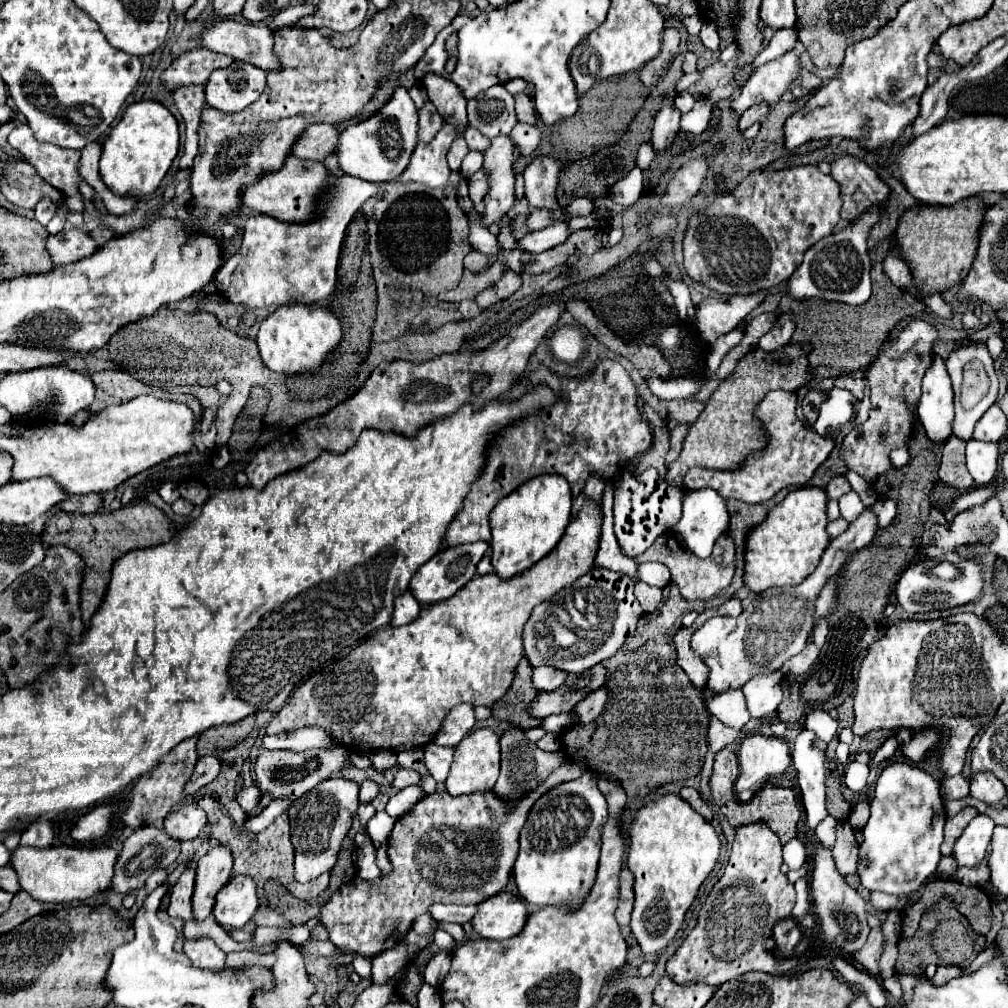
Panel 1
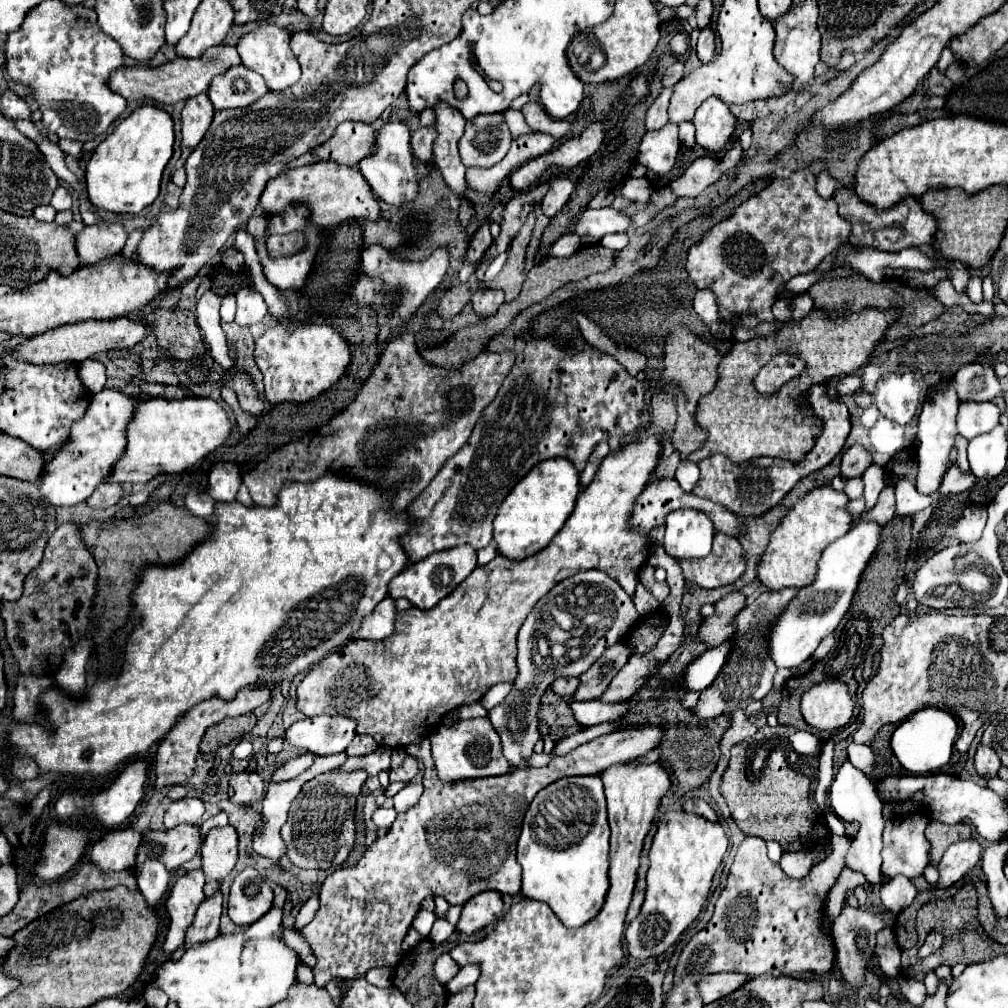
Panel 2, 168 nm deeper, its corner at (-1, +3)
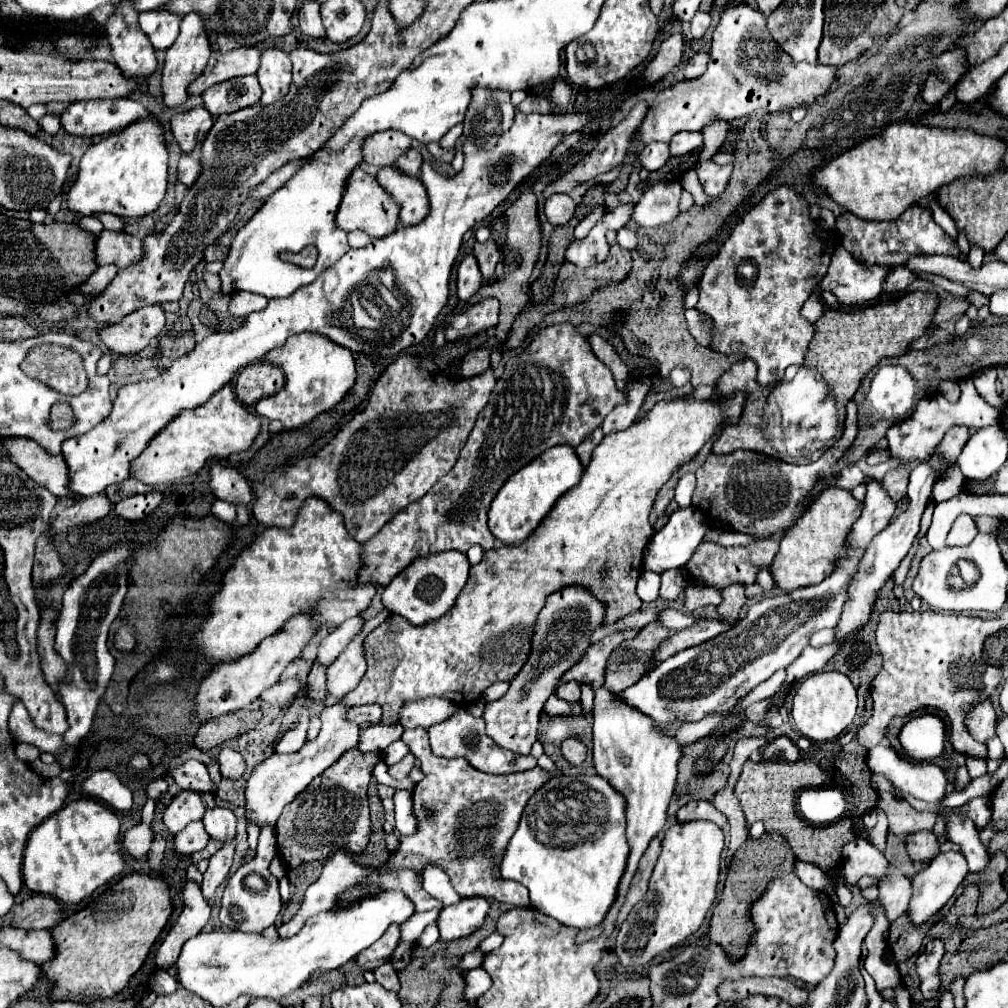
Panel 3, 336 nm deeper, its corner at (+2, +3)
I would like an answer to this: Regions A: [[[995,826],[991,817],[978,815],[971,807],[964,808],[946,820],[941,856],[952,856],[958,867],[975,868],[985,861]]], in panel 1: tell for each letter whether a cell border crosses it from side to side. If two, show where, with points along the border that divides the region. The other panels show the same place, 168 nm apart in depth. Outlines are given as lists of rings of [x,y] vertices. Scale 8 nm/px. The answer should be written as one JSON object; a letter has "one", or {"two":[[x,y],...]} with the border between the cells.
{"A":{"two":[[977,815],[968,822],[954,842],[950,855]]}}

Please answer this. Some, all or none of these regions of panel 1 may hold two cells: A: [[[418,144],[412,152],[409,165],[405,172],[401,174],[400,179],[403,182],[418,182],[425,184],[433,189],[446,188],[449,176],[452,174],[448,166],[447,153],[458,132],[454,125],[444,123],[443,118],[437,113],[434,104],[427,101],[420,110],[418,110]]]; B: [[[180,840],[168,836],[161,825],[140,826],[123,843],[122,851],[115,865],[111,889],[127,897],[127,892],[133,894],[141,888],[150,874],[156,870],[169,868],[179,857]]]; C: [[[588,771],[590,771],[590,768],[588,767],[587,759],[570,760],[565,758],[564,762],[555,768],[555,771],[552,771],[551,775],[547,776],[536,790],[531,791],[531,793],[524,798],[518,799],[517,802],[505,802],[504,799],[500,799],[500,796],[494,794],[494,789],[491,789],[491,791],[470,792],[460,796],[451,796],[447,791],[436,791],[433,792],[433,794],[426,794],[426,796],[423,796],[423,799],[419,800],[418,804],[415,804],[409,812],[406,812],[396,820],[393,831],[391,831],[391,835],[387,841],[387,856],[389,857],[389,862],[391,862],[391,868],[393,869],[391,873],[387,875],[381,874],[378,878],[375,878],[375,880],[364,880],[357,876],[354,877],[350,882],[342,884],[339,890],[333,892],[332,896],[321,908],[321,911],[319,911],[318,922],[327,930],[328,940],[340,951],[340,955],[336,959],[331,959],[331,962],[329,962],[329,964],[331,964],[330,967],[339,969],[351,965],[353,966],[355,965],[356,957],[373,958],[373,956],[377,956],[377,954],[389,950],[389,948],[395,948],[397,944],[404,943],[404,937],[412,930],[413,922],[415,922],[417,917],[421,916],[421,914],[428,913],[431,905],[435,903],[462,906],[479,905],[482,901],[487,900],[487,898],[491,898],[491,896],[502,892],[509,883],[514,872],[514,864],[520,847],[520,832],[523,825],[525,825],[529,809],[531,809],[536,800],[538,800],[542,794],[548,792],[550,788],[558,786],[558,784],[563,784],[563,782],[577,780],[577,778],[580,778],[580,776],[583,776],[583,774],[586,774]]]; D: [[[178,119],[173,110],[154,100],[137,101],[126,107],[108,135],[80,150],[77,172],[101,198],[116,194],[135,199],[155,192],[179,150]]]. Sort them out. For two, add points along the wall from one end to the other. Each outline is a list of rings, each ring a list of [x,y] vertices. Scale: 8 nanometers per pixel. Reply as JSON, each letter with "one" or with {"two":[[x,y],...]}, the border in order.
{"A":{"two":[[444,123],[431,141],[418,143]]},"B":"one","C":"one","D":{"two":[[102,142],[100,157],[97,163],[98,173],[101,182],[113,193]]}}

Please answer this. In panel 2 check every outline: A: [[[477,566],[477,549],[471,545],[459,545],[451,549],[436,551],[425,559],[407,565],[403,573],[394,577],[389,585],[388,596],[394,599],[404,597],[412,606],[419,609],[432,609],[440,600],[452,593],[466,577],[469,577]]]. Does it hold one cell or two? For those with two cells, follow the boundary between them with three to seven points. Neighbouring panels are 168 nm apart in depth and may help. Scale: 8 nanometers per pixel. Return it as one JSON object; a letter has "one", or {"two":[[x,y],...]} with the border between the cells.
{"A":"one"}

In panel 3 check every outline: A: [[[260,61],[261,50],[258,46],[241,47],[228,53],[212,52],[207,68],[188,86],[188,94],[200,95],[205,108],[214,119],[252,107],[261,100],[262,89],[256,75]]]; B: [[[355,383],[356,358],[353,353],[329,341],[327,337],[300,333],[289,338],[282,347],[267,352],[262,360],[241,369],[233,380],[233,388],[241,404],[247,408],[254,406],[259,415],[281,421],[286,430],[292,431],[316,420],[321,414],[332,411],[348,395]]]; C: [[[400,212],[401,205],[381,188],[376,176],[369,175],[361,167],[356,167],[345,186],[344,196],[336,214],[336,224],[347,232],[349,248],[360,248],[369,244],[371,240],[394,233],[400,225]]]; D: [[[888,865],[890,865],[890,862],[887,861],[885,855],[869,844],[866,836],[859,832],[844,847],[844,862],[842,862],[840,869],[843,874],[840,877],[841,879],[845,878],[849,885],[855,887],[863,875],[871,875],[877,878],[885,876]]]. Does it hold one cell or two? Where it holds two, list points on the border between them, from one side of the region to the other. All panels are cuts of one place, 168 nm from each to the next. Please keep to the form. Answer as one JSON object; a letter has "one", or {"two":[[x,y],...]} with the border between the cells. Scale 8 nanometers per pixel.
{"A":{"two":[[255,74],[236,76],[216,82],[200,95]]},"B":{"two":[[261,360],[275,364],[280,369],[283,384],[274,393],[263,396],[253,405]]},"C":{"two":[[347,232],[359,229],[372,239]]},"D":"one"}

